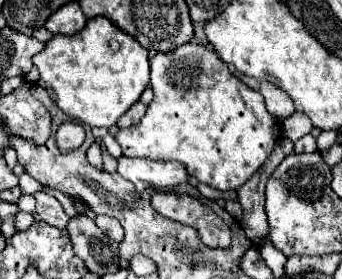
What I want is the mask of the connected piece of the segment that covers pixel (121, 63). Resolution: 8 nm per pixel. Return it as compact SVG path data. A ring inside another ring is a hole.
M107 17L89 19L81 33L73 37L53 35L45 49L33 57L33 63L57 107L91 127L115 125L149 85L149 51L141 49L133 37L117 29Z

